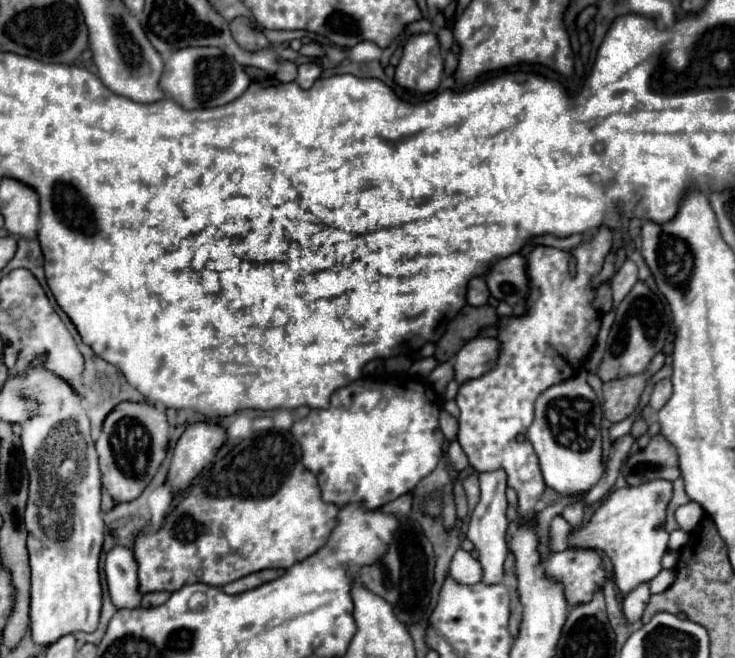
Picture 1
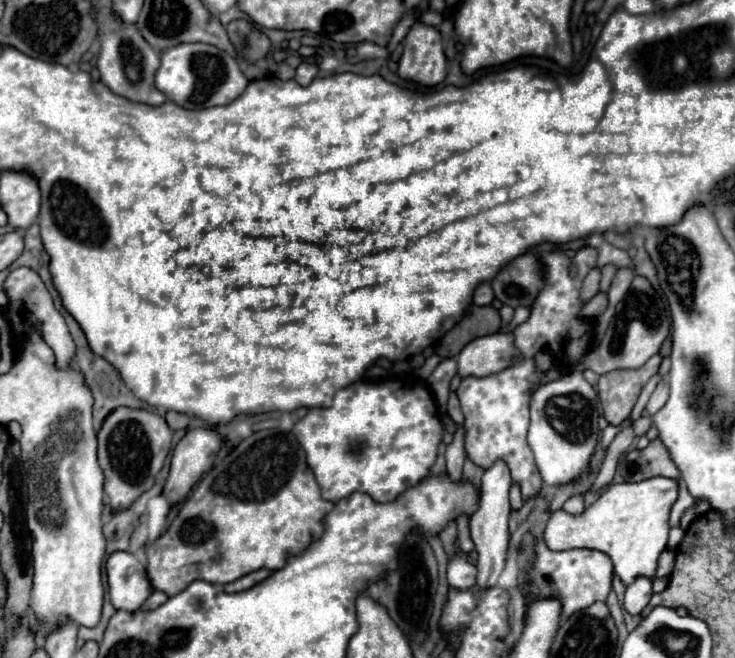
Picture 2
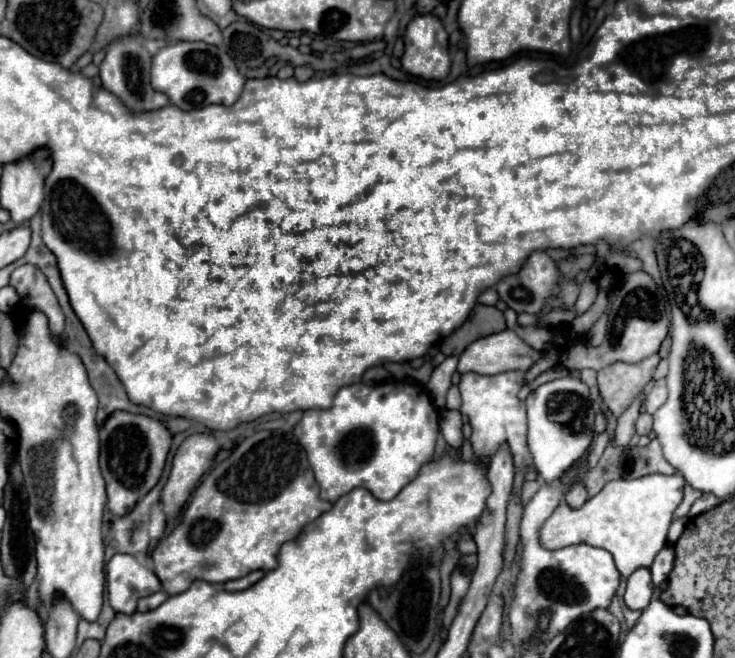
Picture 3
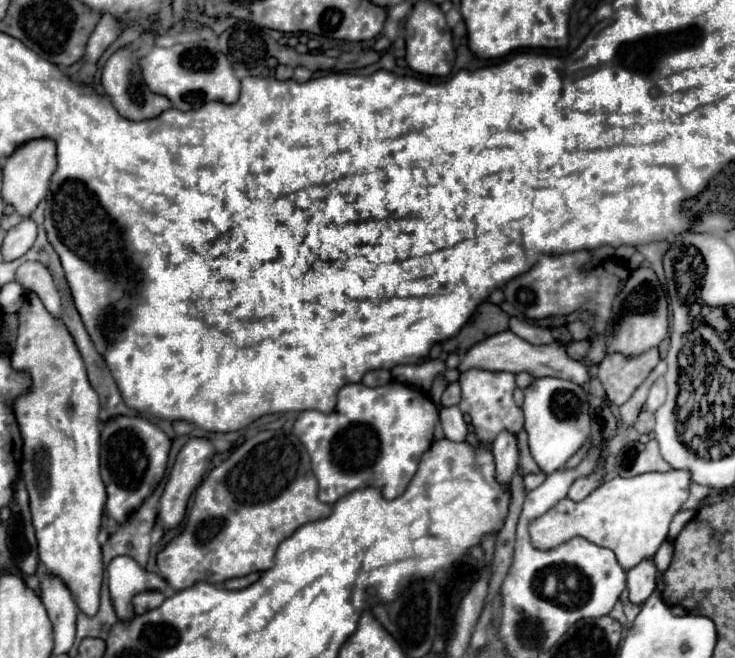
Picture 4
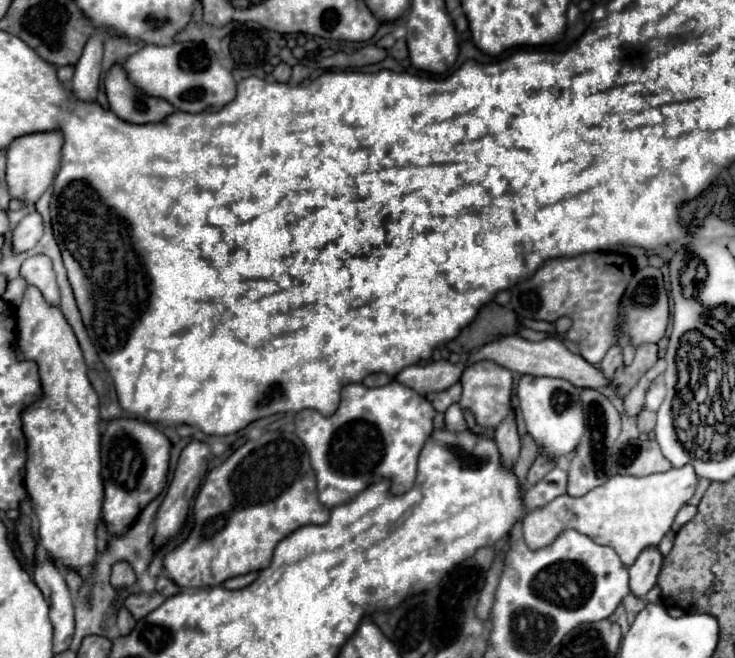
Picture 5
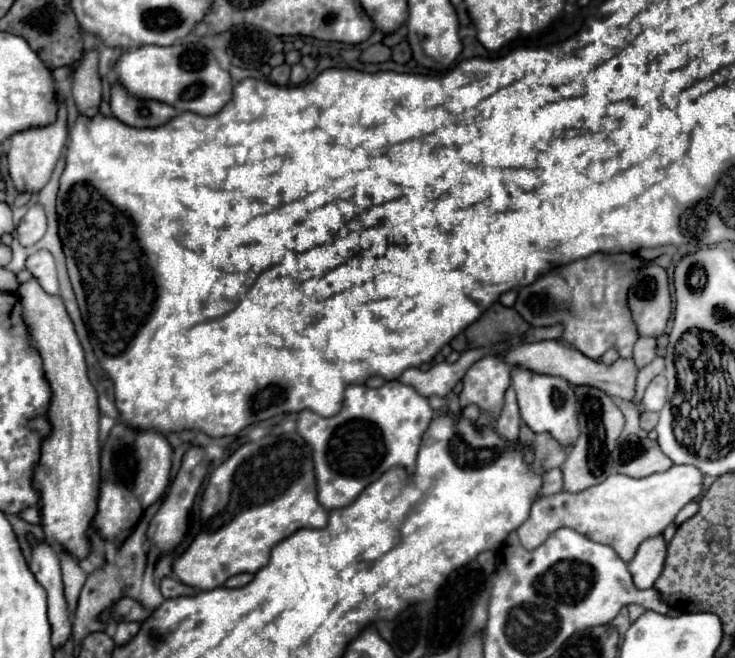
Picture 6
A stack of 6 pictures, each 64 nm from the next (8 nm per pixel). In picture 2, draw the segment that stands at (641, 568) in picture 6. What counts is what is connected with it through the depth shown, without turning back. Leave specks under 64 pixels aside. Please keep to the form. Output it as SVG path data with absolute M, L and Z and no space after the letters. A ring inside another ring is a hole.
M638 576L632 584L626 586L626 594L624 594L624 608L630 614L640 614L650 598L652 598L652 578L648 576Z

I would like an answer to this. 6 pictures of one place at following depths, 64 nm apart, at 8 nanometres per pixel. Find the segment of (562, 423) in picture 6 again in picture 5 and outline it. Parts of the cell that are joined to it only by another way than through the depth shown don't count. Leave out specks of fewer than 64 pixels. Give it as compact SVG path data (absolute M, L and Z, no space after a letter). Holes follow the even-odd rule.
M522 374L516 384L516 394L520 402L520 414L526 422L526 430L536 440L540 452L548 458L562 458L570 454L580 442L580 436L584 434L584 410L580 404L580 388L568 384L568 380L562 378Z

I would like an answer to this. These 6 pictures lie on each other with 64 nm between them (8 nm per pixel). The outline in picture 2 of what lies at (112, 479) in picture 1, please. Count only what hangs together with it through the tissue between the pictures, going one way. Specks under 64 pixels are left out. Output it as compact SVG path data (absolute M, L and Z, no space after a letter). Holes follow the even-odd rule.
M116 408L98 432L98 462L104 472L104 492L110 498L114 512L126 510L132 502L154 486L156 474L162 470L170 450L172 430L164 416L134 408Z

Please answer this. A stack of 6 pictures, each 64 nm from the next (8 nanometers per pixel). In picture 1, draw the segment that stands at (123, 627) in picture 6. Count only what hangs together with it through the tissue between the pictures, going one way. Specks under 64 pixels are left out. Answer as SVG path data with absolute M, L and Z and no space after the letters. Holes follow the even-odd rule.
M116 546L106 554L104 562L108 592L116 608L138 608L142 592L138 584L138 564L130 548Z

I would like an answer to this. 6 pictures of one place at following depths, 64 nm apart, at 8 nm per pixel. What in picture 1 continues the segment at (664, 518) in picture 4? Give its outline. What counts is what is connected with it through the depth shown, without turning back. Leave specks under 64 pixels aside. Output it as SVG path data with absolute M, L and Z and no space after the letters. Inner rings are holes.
M650 480L640 486L616 488L600 502L584 526L574 528L564 520L564 516L554 516L550 522L550 548L554 552L566 548L600 548L614 564L616 584L626 596L632 588L650 582L662 570L660 560L668 550L668 532L664 522L670 498L672 482L668 480Z

